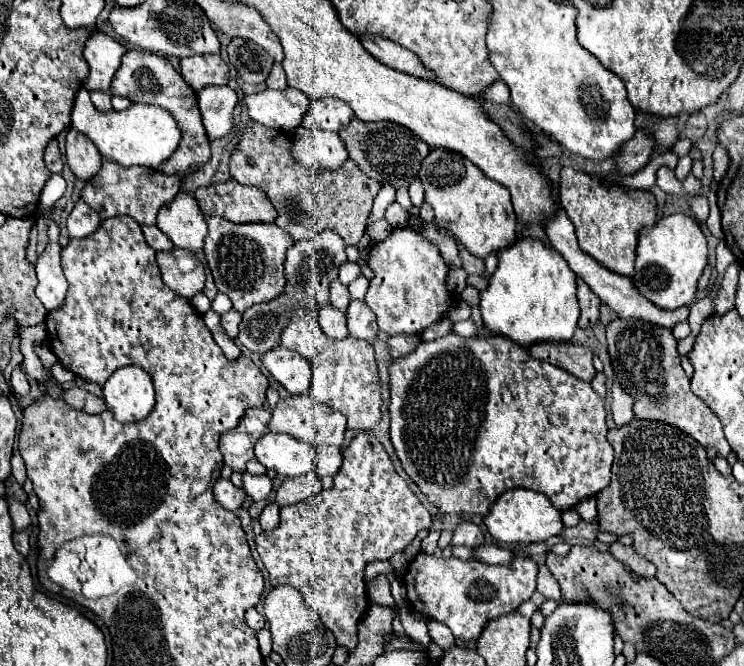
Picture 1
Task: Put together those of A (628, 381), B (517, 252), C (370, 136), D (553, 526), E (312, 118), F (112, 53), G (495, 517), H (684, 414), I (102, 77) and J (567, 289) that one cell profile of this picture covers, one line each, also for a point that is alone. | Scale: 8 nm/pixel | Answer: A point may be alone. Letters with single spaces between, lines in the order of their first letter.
A H
B J
C
D G
E
F I

